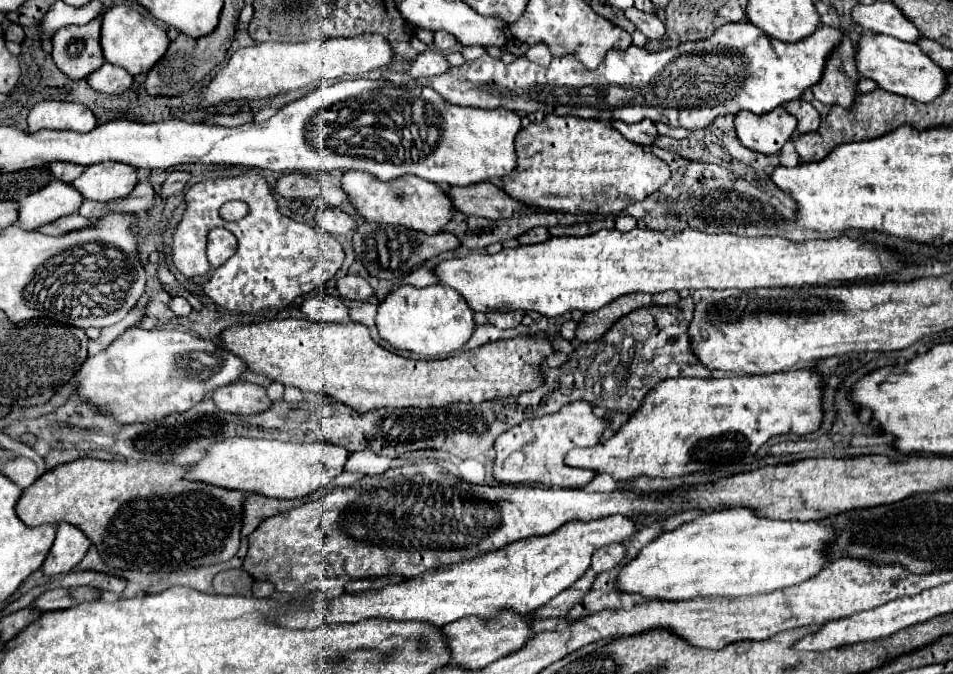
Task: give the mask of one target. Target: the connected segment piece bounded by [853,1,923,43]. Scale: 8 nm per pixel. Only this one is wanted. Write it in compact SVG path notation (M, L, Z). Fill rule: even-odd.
M879 1L873 5L857 5L853 9L853 19L855 23L859 23L861 27L869 31L891 35L901 41L917 43L923 37L919 29L915 29L915 25L911 25L911 21L907 21L907 17L903 17L903 13L899 13L899 9L891 5L891 1Z

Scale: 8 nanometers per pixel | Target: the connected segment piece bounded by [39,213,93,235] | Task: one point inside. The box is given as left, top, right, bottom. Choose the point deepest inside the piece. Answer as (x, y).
(75, 222)

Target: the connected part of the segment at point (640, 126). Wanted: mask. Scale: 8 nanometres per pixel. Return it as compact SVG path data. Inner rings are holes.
M645 119L641 123L635 123L635 125L627 125L623 121L621 123L619 121L613 121L613 127L617 131L621 131L627 139L631 139L631 141L643 145L643 147L651 147L657 141L657 137L659 137L655 123L651 123L649 119Z

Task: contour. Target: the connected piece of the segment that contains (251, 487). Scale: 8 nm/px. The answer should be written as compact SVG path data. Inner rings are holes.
M231 437L215 443L203 461L191 467L189 481L203 481L217 487L239 489L245 493L261 493L275 499L305 497L319 487L327 487L337 475L345 471L349 451L345 447L315 441L315 443L285 443L269 439Z

